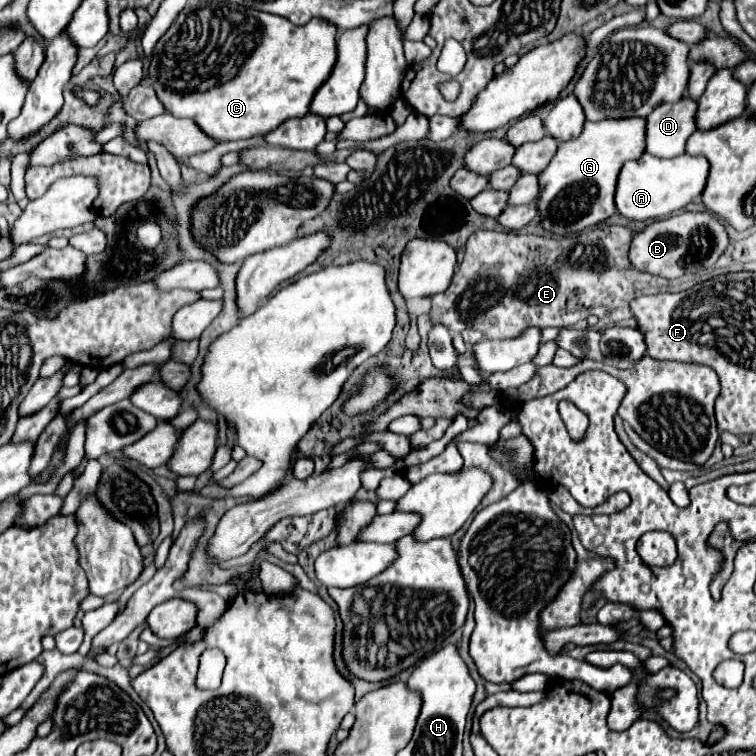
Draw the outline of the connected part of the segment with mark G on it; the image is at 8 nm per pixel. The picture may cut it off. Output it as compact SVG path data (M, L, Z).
M632 117L632 119L608 119L598 123L586 121L582 135L578 139L560 143L548 167L538 175L540 195L536 199L536 209L538 209L540 225L544 227L544 231L552 235L572 235L612 217L616 213L614 191L616 191L618 173L626 161L636 159L642 153L644 153L644 119Z

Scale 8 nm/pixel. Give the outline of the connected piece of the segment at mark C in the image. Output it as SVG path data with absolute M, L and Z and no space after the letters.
M200 1L194 7L184 7L176 21L170 25L170 29L160 37L160 41L154 47L152 59L150 59L150 67L148 67L148 79L152 81L152 87L160 99L160 103L164 105L164 109L168 113L172 113L174 117L190 117L210 139L214 141L240 141L240 139L252 139L258 135L266 135L270 131L274 131L278 125L282 125L288 119L294 117L304 117L308 113L308 105L312 101L312 95L316 93L316 89L328 79L332 65L336 61L336 27L326 23L326 21L312 21L304 27L292 25L288 19L278 17L278 15L268 15L256 9L248 9L242 5L228 5L228 3L206 3Z

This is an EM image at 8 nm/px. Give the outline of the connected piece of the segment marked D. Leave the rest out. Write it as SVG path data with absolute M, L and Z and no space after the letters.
M686 97L678 103L658 105L648 115L646 151L656 157L676 157L684 153L686 139L696 131L696 103Z

